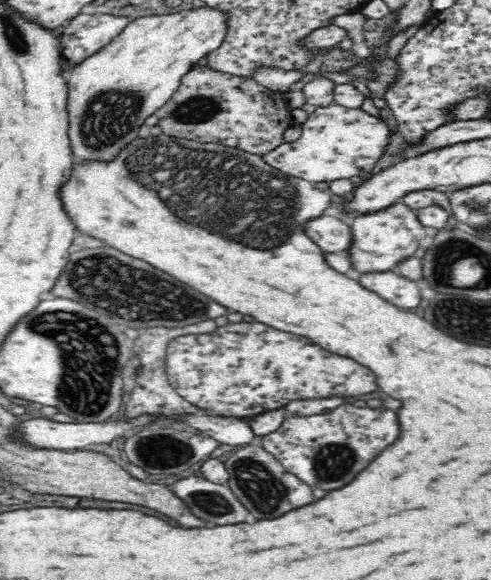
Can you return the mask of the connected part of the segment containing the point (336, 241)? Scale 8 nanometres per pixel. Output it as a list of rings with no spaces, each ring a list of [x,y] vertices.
[[[324,216],[311,221],[307,225],[306,234],[310,234],[314,242],[328,254],[347,254],[348,250],[352,250],[352,228],[334,216]]]

